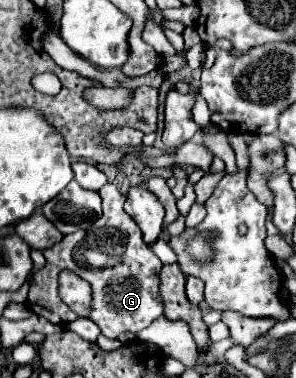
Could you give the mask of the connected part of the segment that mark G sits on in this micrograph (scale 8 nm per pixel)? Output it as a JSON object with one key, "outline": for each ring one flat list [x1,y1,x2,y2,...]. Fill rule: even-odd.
{"outline":[[106,183,100,189,102,197,102,217,96,221,96,229,76,231,66,235,62,243,43,251,46,259,45,266,32,277,30,293,28,293,28,307,48,319,54,325,68,325,78,315,64,307,64,301,58,295,58,276,64,269,78,273,84,281,92,285,92,313,90,319,100,327,102,335,116,339,124,331,138,333,146,329,156,317,162,315,162,303,158,295,158,273,160,273,160,259,154,255,150,247,142,241,142,231,134,223,134,219,124,211,124,195,118,191,116,185]]}

